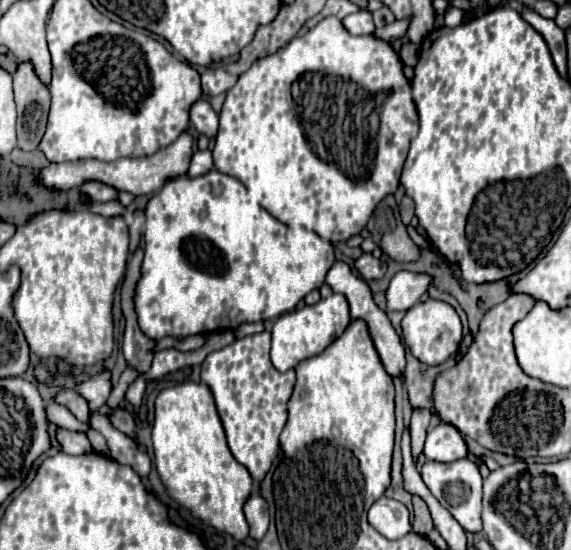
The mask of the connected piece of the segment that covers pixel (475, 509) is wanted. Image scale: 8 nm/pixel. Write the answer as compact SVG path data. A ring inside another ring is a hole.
M469 458L463 460L455 460L451 464L445 462L425 462L421 466L421 476L423 482L427 484L427 488L431 490L431 494L439 500L439 504L443 508L447 508L453 518L467 530L473 534L481 532L481 484L483 478L479 474L479 468L475 462L471 462Z

